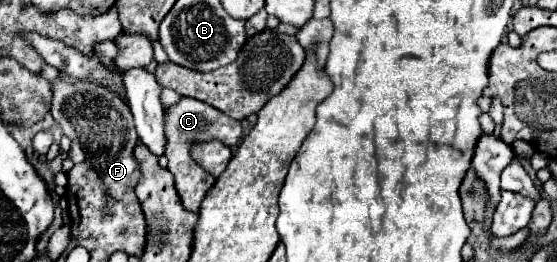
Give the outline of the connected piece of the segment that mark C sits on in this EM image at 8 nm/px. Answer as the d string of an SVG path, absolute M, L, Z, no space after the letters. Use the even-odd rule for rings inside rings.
M180 98L176 104L164 108L164 132L166 132L166 140L168 140L164 154L168 158L168 170L174 174L178 196L186 210L198 212L206 192L214 186L216 178L210 176L206 170L202 170L200 164L194 162L194 158L190 156L190 150L192 150L194 142L200 142L200 140L204 140L204 142L220 140L222 144L228 144L230 148L236 146L240 142L240 122L232 120L224 112L218 112L218 108L214 108L210 104L202 104L196 98Z

